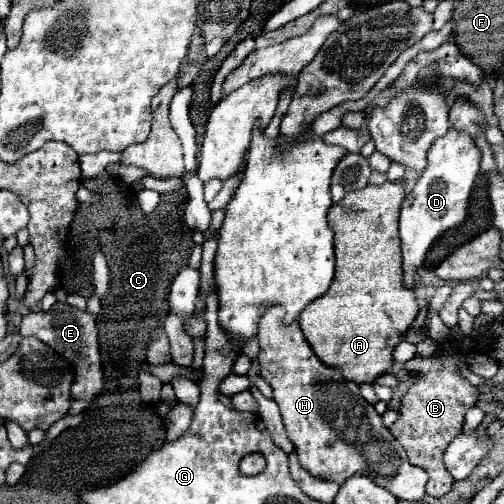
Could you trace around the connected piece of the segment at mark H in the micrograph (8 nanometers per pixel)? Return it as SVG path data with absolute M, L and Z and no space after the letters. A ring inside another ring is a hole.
M272 305L262 313L258 325L258 363L260 375L276 393L276 403L300 465L312 471L314 477L334 481L338 485L360 473L388 489L398 499L422 499L428 475L410 465L404 449L398 447L392 433L384 427L382 417L360 395L360 387L352 381L344 381L338 369L324 365L314 355L296 321L284 325L282 319L284 309L278 305ZM336 419L342 423L330 423Z

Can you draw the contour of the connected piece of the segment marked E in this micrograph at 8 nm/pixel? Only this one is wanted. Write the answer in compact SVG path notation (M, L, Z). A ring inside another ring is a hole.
M56 303L50 313L28 313L22 319L22 337L36 335L40 341L48 343L56 349L76 373L76 383L72 385L72 399L74 401L92 401L104 389L104 375L102 375L102 361L98 349L98 335L96 335L96 319L88 311L78 311L66 303Z

